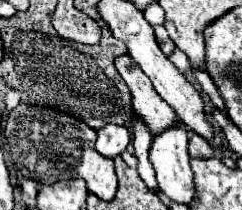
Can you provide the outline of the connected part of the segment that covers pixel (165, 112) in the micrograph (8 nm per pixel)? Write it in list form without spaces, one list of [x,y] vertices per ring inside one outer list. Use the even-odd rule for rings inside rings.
[[[127,54],[115,58],[115,68],[127,82],[133,94],[133,108],[151,130],[151,134],[159,134],[165,130],[165,126],[179,122],[177,114],[173,114],[173,108],[155,92],[149,78],[145,78],[143,70],[137,70],[137,64]]]

